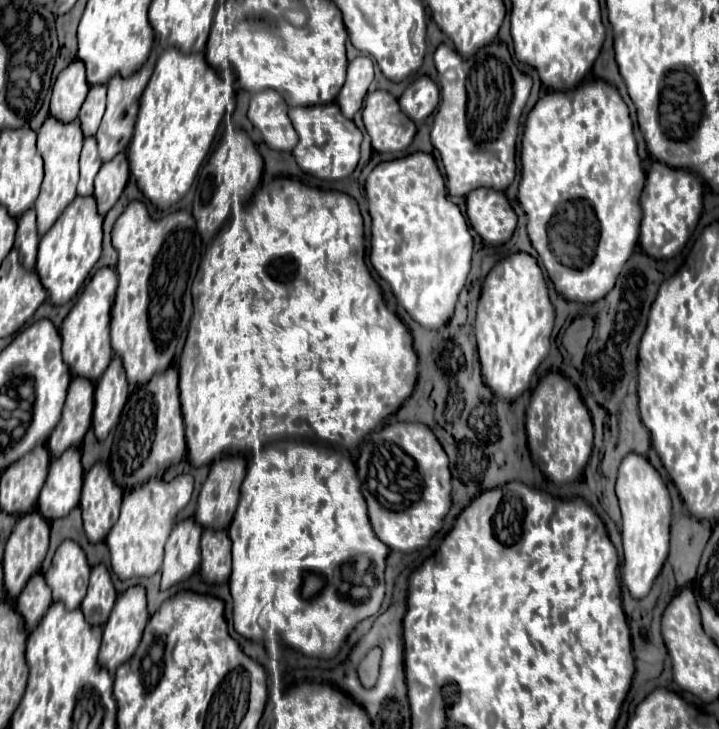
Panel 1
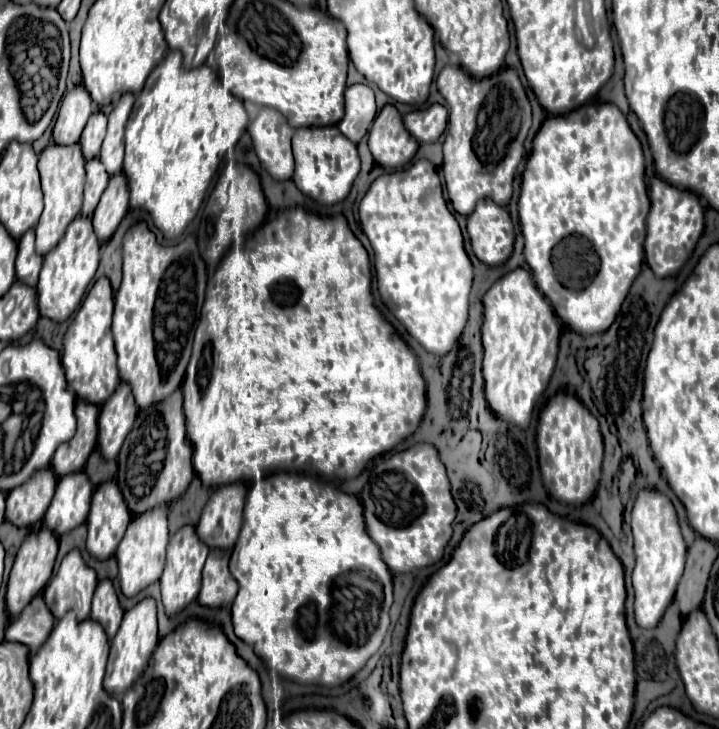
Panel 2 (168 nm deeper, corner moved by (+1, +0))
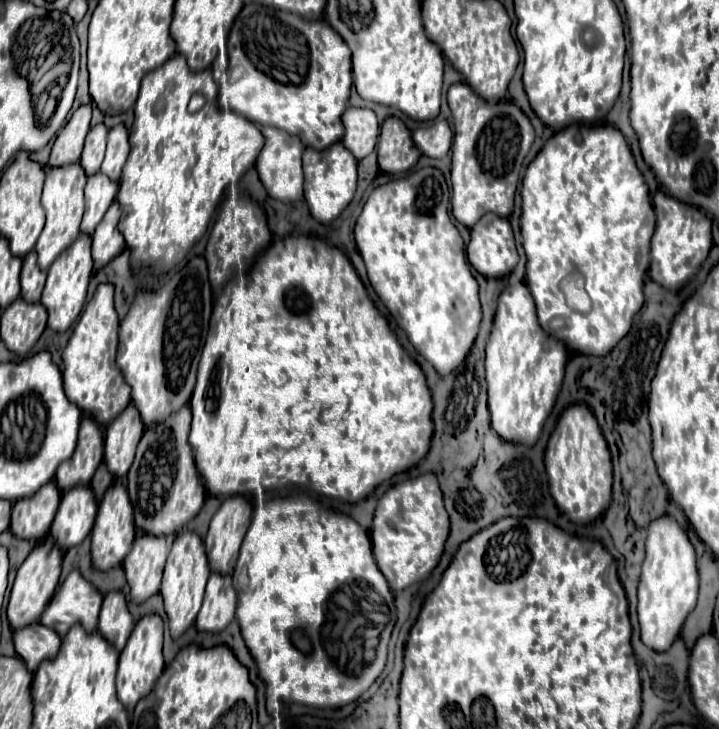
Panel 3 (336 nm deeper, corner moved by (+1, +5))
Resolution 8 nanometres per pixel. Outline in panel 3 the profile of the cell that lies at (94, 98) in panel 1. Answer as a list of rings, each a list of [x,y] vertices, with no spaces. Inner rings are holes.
[[[103,123],[95,125],[89,129],[89,135],[85,139],[85,147],[81,153],[81,165],[87,175],[97,173],[105,155],[105,137],[107,137],[107,127]]]

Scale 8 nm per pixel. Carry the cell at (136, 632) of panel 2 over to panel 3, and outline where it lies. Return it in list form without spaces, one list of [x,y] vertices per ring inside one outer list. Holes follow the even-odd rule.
[[[149,613],[135,623],[135,627],[119,655],[117,697],[129,711],[135,707],[135,701],[139,701],[141,697],[145,697],[151,691],[151,685],[155,685],[159,673],[163,671],[165,661],[161,655],[161,647],[163,647],[163,621],[157,613]]]

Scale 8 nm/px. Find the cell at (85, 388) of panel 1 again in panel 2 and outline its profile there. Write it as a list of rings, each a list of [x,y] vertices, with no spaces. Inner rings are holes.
[[[77,402],[75,416],[77,416],[75,436],[57,448],[51,462],[51,470],[59,478],[73,472],[83,472],[85,462],[97,444],[99,408],[87,402]]]

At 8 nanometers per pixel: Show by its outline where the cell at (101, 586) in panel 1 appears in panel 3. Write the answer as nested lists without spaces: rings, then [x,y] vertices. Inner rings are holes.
[[[109,591],[101,603],[97,631],[103,633],[103,637],[107,637],[107,641],[111,641],[117,651],[121,651],[133,629],[133,623],[135,621],[127,609],[123,593]]]

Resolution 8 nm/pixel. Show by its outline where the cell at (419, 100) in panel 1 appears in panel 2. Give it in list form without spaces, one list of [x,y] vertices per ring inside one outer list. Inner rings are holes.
[[[439,104],[405,116],[405,126],[417,142],[437,142],[447,128],[447,110]]]

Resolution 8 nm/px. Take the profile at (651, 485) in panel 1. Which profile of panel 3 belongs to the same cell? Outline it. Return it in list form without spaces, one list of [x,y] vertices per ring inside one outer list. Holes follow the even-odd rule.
[[[661,515],[647,525],[645,537],[645,561],[639,579],[639,625],[641,639],[647,647],[659,651],[667,649],[671,641],[679,635],[687,613],[697,601],[697,569],[695,569],[695,549],[685,535],[683,527],[671,517]]]

